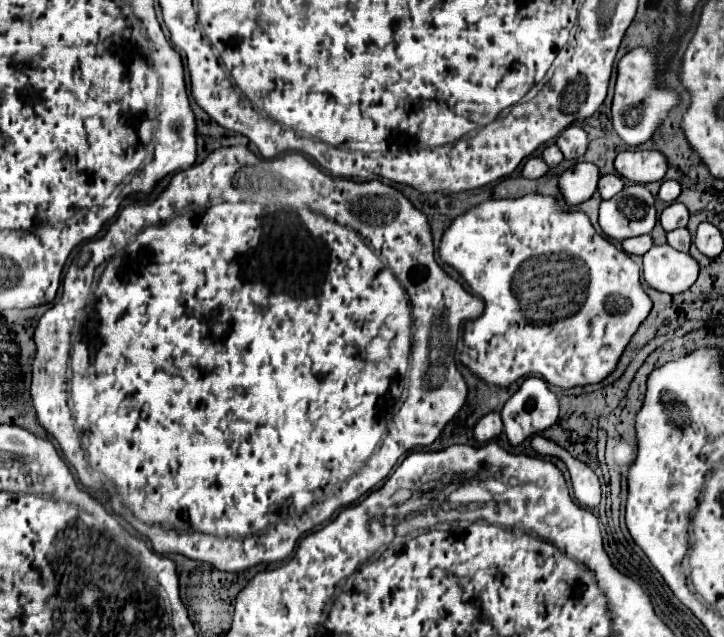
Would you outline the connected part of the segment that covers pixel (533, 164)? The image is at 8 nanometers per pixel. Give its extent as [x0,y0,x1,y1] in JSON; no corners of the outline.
[522,156,548,180]

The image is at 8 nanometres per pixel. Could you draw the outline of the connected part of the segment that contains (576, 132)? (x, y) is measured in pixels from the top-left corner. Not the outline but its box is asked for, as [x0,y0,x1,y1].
[556,124,588,160]

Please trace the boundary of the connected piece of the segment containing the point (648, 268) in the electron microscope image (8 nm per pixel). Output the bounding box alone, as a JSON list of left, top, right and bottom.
[644,246,698,294]

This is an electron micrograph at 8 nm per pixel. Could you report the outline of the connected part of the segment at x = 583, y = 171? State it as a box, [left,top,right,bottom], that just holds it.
[558,162,600,206]

